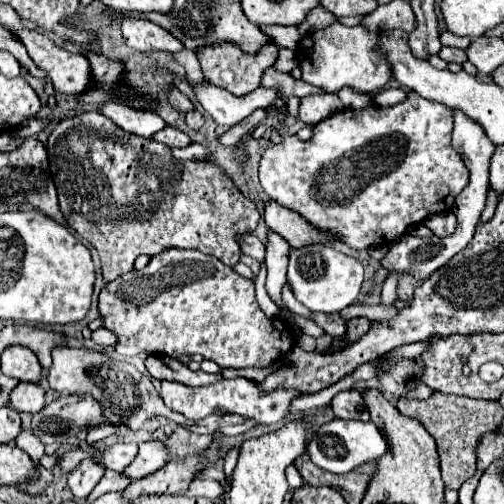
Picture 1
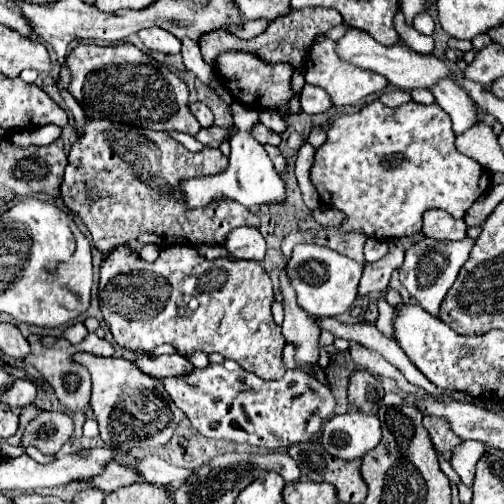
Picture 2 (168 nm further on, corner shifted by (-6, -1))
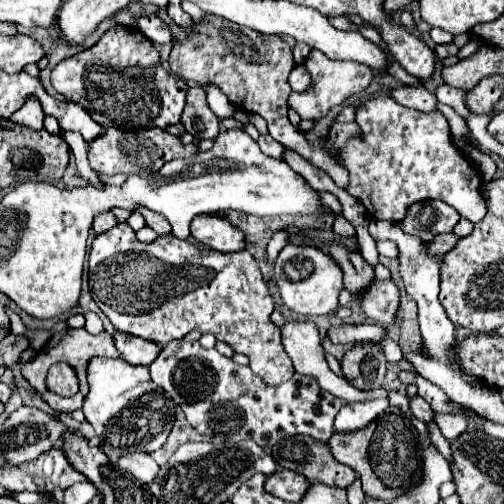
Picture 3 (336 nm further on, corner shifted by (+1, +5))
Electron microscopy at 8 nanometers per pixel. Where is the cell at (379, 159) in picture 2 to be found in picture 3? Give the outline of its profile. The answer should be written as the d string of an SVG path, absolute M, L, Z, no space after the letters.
M381 94L361 104L355 112L355 120L361 130L361 138L353 138L353 142L345 146L345 154L331 154L331 158L335 158L349 172L349 182L345 190L367 208L367 214L373 220L387 220L397 224L405 218L409 206L429 198L443 200L471 222L479 222L485 216L487 208L481 196L481 174L477 172L473 162L469 162L469 158L465 158L465 154L461 154L457 146L453 146L449 122L439 110L425 114L413 108L405 108L397 104L391 96Z

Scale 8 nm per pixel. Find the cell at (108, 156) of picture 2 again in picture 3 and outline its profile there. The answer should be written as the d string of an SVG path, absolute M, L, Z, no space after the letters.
M107 128L97 142L89 142L89 164L99 174L143 174L157 172L165 162L175 158L193 158L199 154L197 144L183 144L179 136L173 136L161 128L147 130L117 130Z

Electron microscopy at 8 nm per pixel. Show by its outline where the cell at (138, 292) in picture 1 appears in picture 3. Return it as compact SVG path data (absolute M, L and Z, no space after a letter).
M117 224L111 230L95 236L89 254L89 280L93 300L111 320L117 332L139 336L159 346L179 340L191 330L201 334L211 332L217 340L229 344L233 352L249 356L249 368L267 384L283 384L295 374L293 364L281 346L281 332L269 318L273 312L273 298L263 282L257 260L247 250L231 254L199 250L191 242L179 240L171 234L159 236L151 244L143 244L135 238L135 232L127 224Z

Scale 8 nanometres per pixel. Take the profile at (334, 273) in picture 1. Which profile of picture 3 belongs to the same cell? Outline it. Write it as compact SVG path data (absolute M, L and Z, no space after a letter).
M287 244L279 252L273 270L275 270L281 300L289 310L303 316L325 316L339 308L337 298L339 292L343 290L341 266L337 266L337 262L333 262L333 258L329 258L323 250L311 246Z

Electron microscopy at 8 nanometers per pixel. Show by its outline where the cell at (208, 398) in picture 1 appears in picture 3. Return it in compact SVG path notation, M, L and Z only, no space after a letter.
M173 340L167 346L163 346L157 360L149 366L151 378L157 386L161 386L185 412L187 422L201 434L209 436L211 440L233 440L241 442L245 438L255 440L263 448L273 448L279 440L295 436L295 434L307 434L311 438L317 438L321 442L327 442L333 434L333 418L337 410L343 406L341 398L335 398L329 392L323 392L315 378L293 374L293 378L279 386L265 384L257 374L249 370L249 366L237 366L231 358L221 356L215 348L205 350L199 346L199 342L179 342Z

